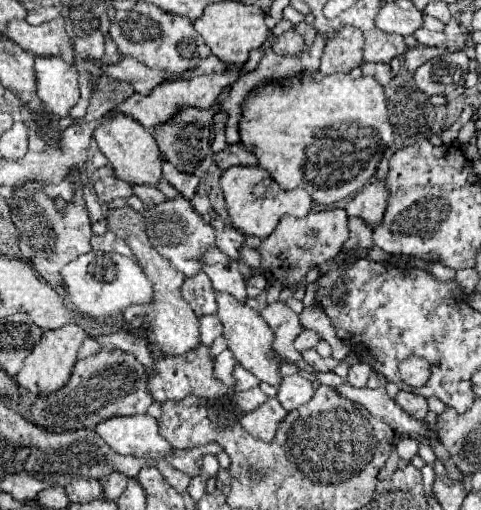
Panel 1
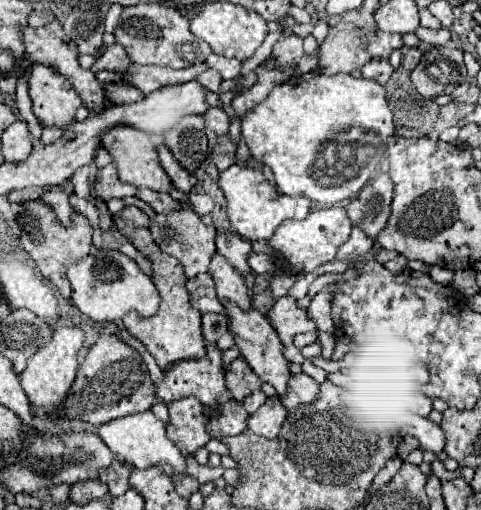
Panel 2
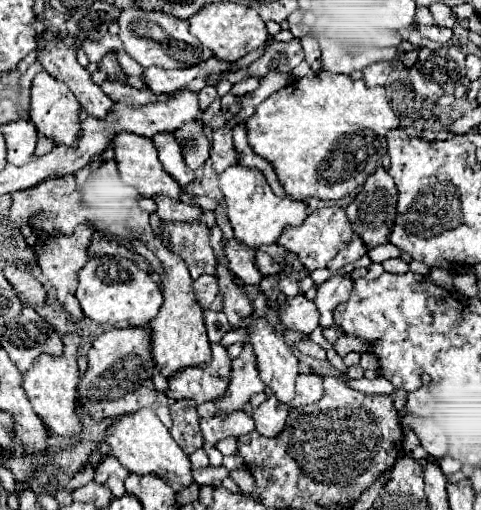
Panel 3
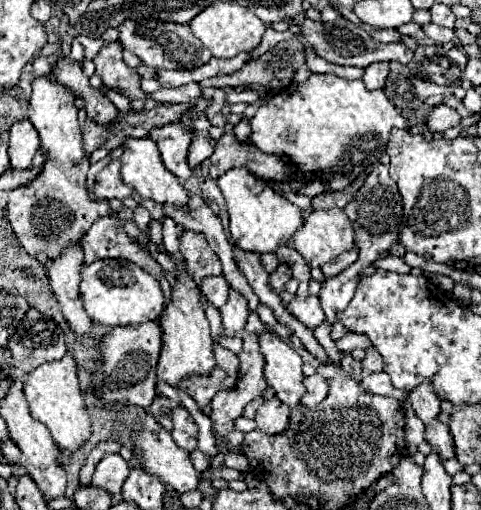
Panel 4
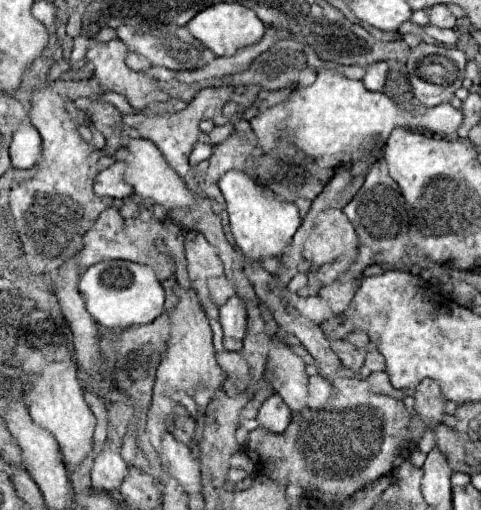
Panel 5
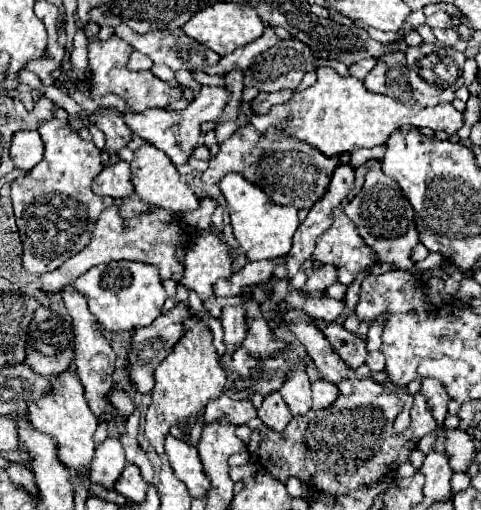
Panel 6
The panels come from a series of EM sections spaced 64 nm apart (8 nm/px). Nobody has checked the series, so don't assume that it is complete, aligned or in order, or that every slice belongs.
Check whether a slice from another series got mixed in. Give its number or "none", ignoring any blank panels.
none

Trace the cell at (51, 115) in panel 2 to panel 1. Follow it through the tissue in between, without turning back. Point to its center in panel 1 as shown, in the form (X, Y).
(58, 86)

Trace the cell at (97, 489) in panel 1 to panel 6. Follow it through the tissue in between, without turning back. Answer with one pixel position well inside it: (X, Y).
(99, 509)

